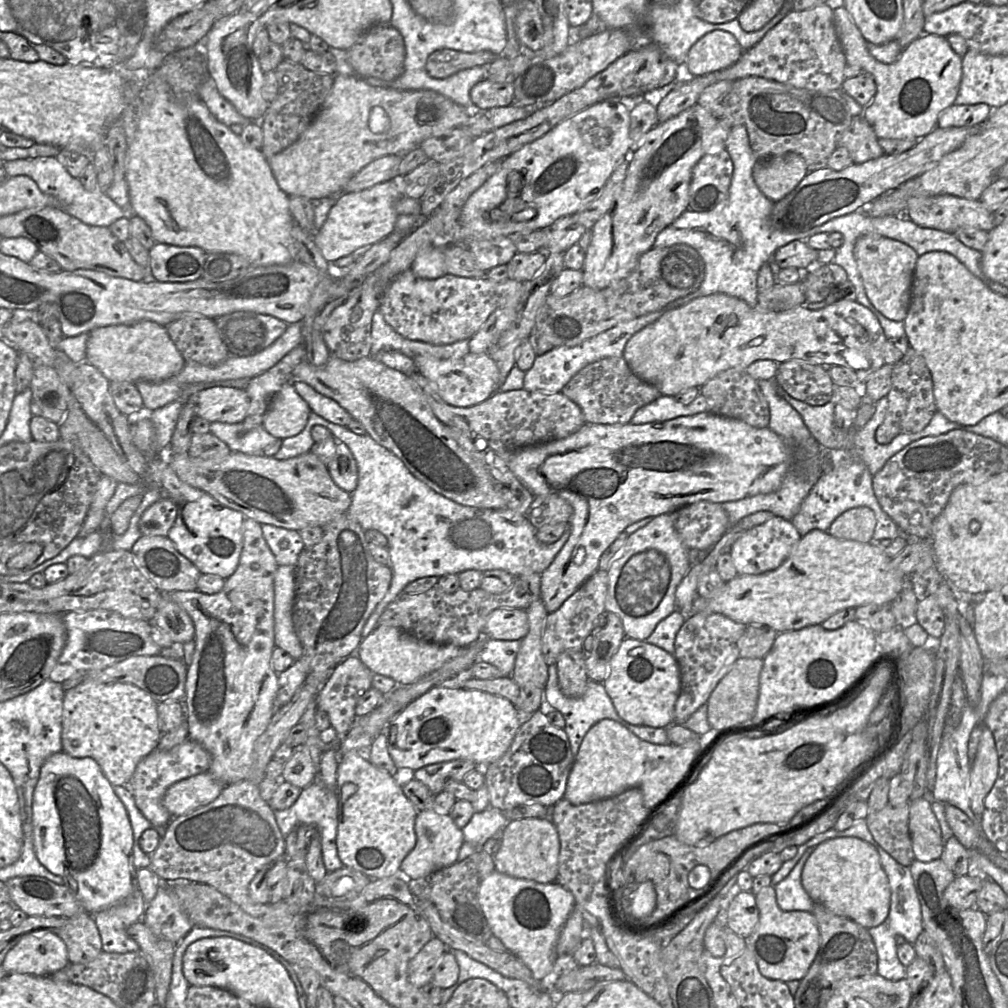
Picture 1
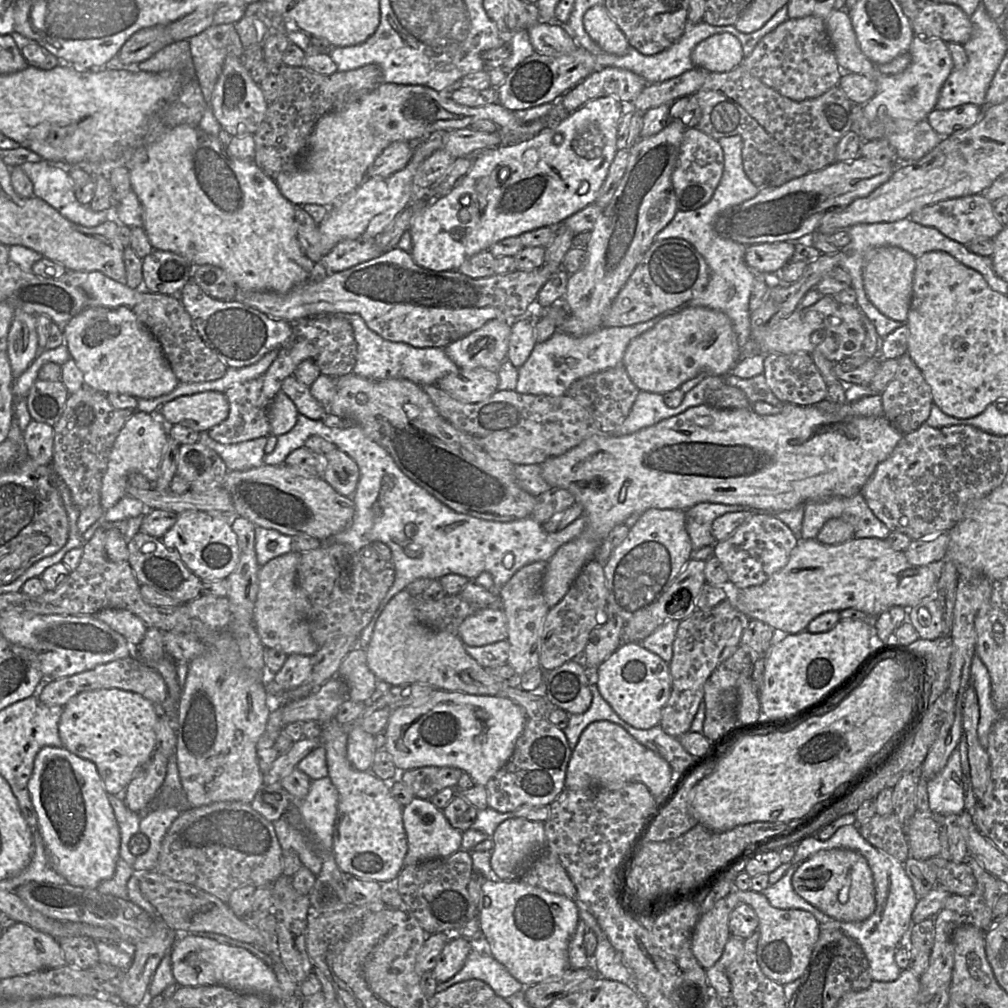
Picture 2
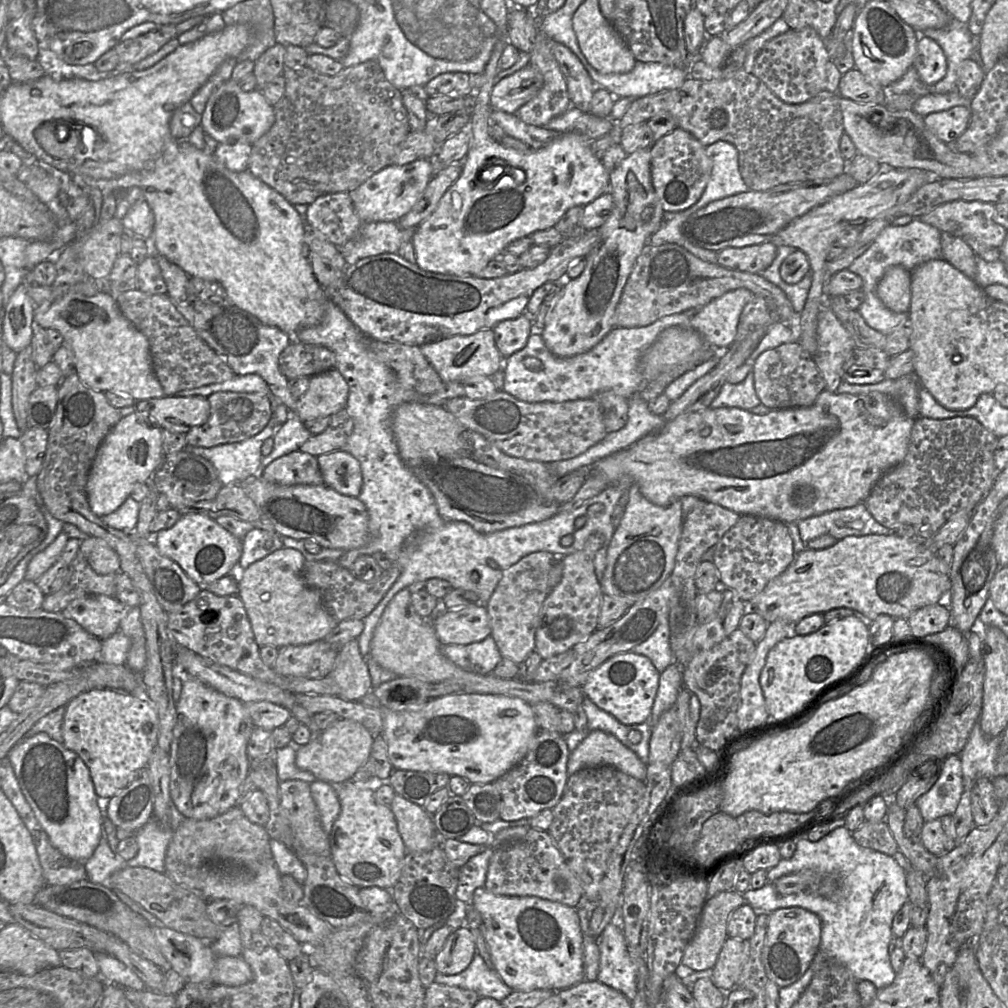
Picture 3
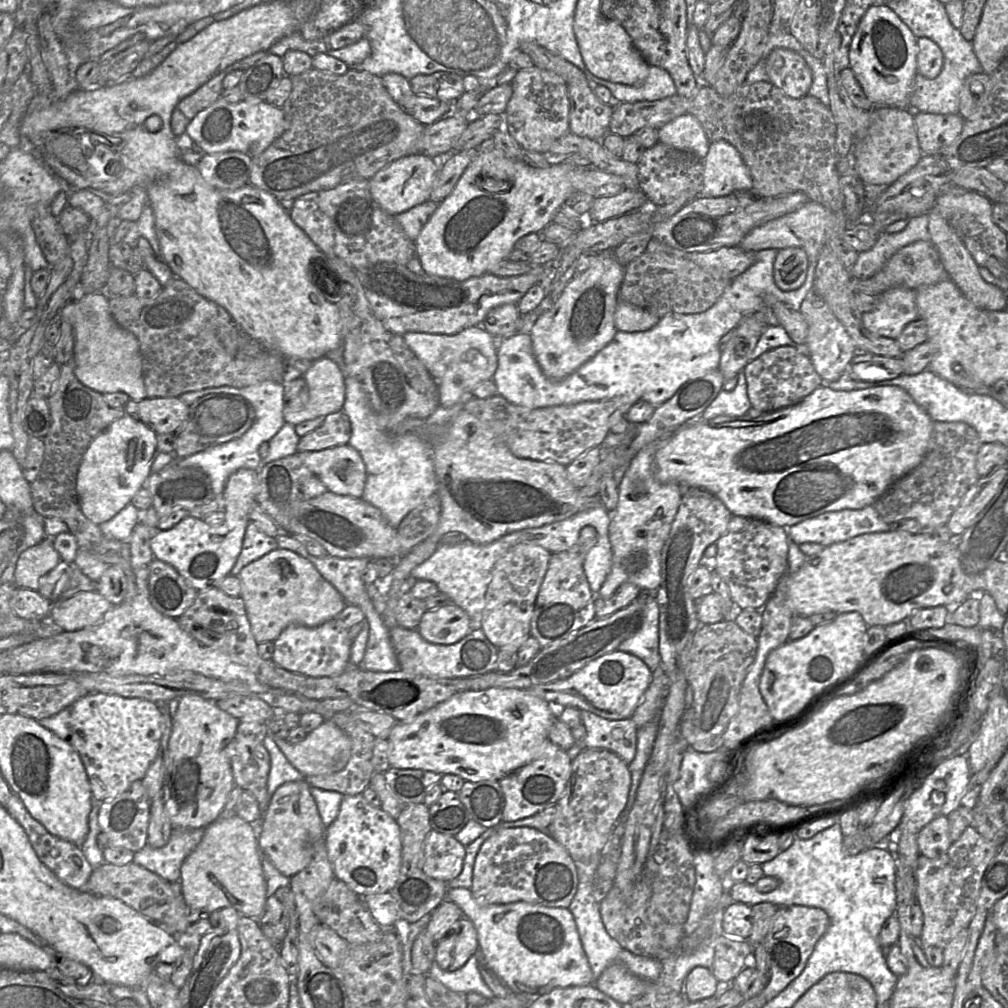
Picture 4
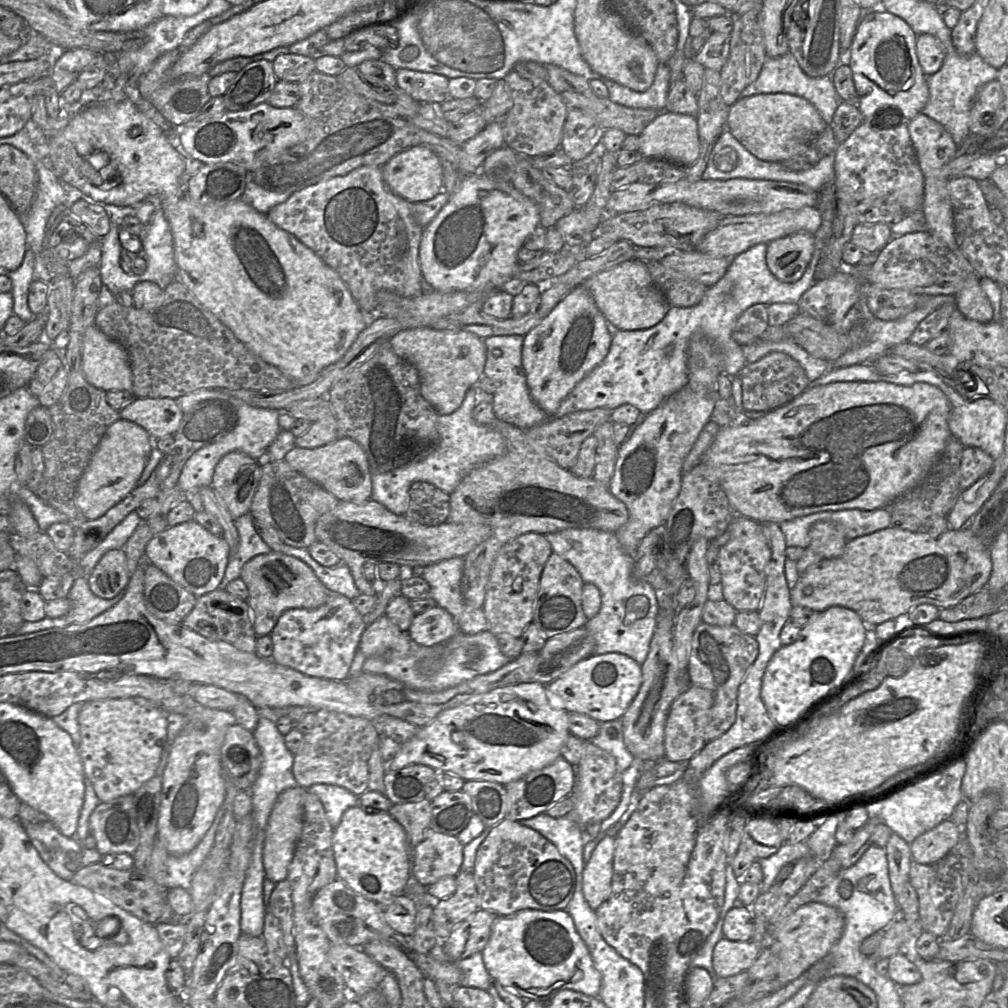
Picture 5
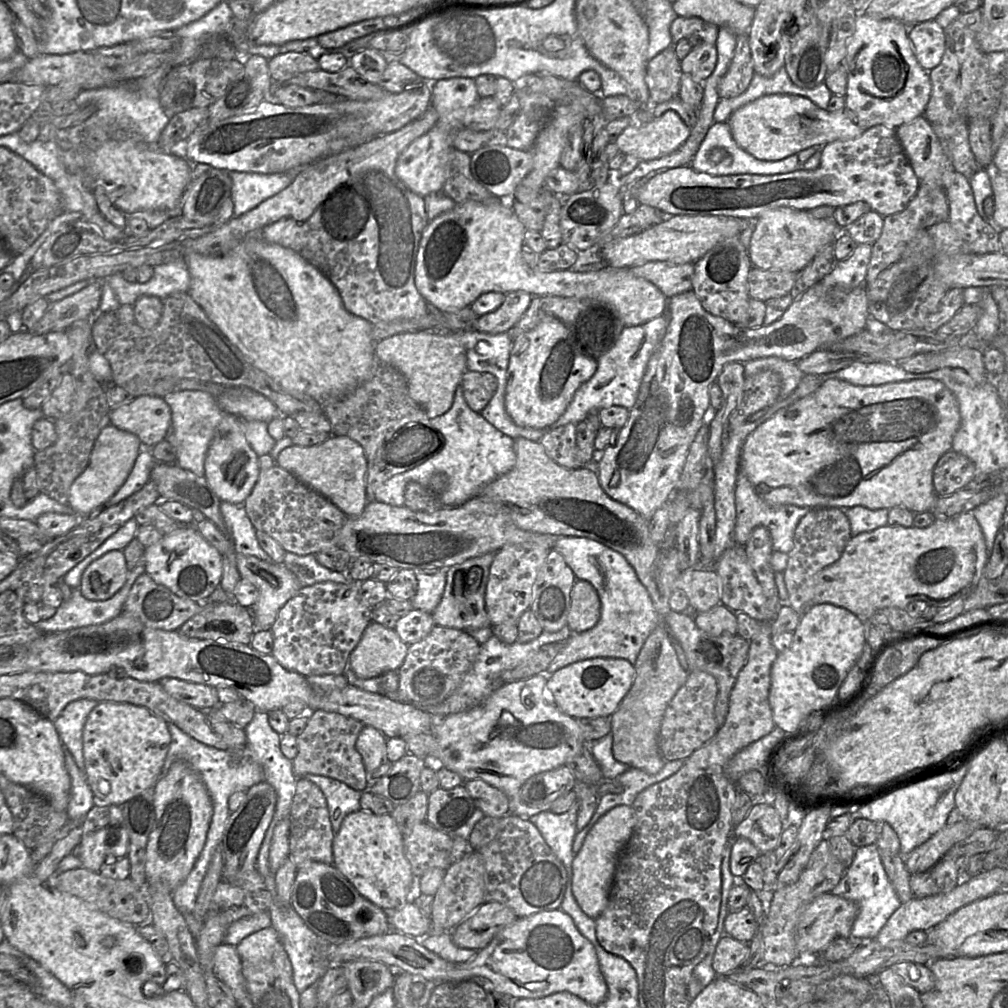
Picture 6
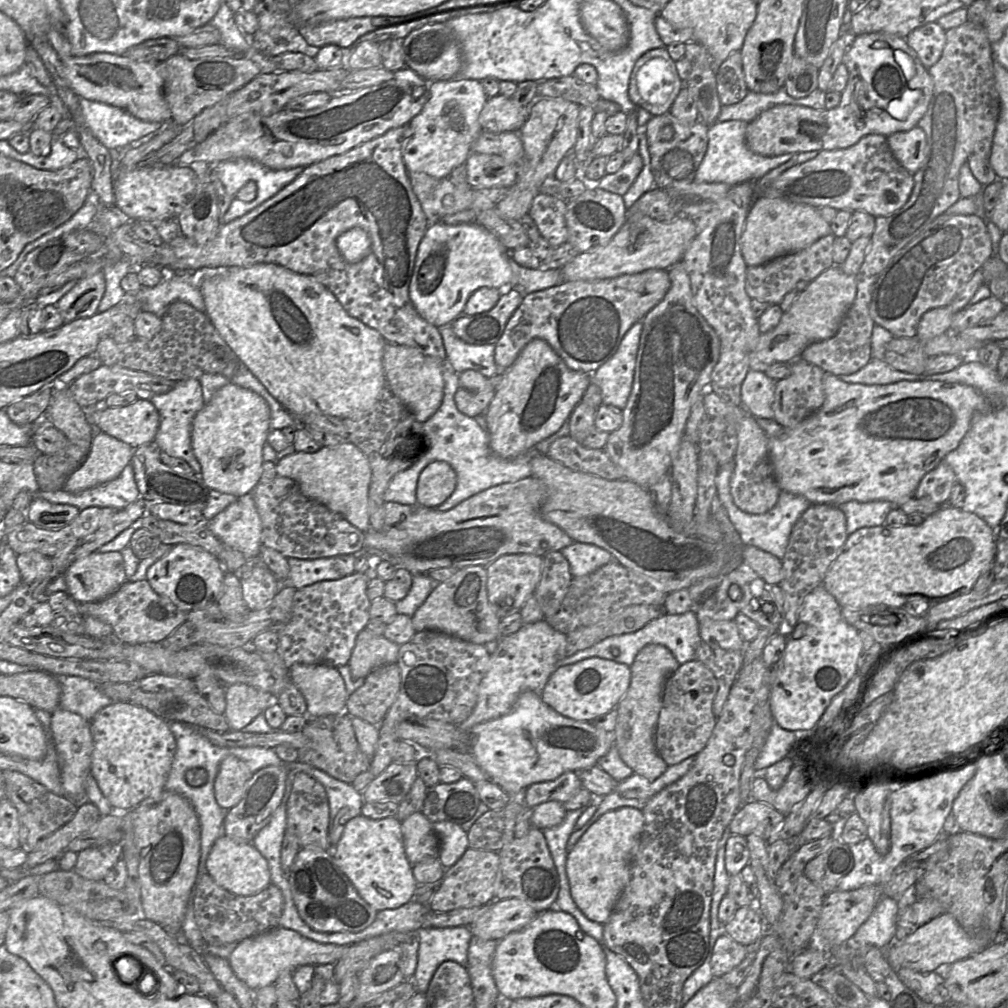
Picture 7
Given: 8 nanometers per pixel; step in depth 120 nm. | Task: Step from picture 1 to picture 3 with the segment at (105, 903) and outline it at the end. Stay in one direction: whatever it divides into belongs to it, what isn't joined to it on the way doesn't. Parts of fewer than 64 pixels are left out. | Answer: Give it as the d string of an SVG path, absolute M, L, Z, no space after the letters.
M44 732L25 737L9 751L6 759L51 844L63 855L85 863L99 845L104 817L84 761Z

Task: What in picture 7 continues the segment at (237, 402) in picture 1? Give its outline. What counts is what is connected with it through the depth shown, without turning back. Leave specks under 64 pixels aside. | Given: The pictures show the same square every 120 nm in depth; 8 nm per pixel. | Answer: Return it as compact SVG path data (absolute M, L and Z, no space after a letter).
M137 399L125 407L84 407L88 423L132 448L153 444L159 428L159 413L150 400Z

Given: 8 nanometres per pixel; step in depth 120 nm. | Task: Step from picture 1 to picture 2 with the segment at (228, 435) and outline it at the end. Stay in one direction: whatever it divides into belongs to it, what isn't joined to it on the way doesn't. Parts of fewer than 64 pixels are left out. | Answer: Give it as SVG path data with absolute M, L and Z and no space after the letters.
M207 431L200 432L197 440L217 452L228 471L245 471L264 464L267 441L268 435L234 444L222 444L210 438Z

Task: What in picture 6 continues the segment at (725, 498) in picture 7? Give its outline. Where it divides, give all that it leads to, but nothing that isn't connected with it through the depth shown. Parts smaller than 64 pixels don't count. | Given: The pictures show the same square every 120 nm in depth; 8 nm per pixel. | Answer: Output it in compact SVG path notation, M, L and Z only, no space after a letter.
M739 470L736 480L735 506L734 541L737 545L745 545L755 527L765 526L770 532L773 550L783 553L789 553L793 549L795 529L799 521L812 509L790 504L777 506L767 504L758 496L754 487L741 470Z

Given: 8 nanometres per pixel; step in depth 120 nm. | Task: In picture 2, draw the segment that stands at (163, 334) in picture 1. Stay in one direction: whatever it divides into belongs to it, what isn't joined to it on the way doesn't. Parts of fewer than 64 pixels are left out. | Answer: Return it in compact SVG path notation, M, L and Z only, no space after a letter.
M88 307L73 317L63 327L62 333L64 344L67 346L71 359L81 370L85 383L97 392L103 394L115 392L128 394L135 398L150 399L172 392L179 384L163 354L159 341L129 307Z

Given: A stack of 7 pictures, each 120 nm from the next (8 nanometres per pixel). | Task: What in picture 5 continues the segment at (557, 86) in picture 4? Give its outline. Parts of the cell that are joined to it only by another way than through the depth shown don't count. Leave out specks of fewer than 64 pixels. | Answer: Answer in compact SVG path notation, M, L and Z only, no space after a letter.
M511 70L505 77L512 106L504 117L504 143L519 154L543 155L560 149L568 107L544 79L525 79Z

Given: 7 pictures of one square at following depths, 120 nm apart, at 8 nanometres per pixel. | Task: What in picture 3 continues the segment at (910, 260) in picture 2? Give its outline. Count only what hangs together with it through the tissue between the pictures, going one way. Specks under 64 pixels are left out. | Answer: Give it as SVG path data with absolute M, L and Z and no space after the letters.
M901 265L890 266L877 285L877 296L890 310L909 313L911 281L912 271Z

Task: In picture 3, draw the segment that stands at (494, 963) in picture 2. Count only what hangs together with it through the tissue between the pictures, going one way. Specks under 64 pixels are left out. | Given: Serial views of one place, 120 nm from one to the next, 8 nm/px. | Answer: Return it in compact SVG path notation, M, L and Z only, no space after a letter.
M476 953L470 965L455 975L437 973L435 982L448 986L457 986L476 992L480 998L489 997L499 1002L513 990L508 987L493 968L489 968L483 958Z

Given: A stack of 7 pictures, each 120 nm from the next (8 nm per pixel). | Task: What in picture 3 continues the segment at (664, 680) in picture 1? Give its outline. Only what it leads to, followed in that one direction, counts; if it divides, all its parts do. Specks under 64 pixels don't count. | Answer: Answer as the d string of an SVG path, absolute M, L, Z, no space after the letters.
M632 651L610 657L597 667L582 686L584 697L624 725L644 723L651 715L660 673L649 658Z

